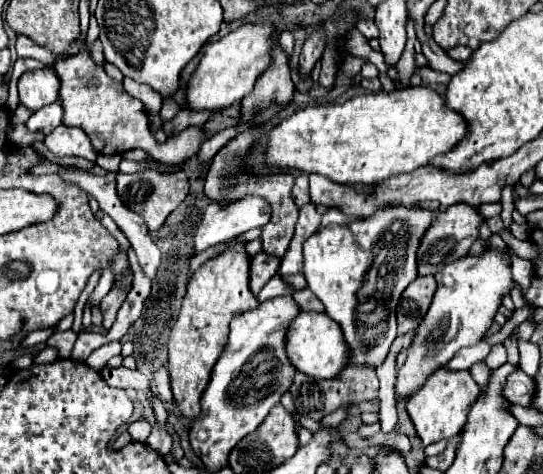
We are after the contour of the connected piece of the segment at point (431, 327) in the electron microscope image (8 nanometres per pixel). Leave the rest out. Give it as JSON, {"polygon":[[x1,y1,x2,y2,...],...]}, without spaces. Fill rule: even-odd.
{"polygon":[[509,247,505,251,485,249,479,257,465,255,455,263,445,265,437,275,437,291,433,303,421,321,417,335,407,349,407,361,397,375,395,391,401,397,411,395,425,383,425,379,445,365,461,347,469,347,479,343,487,329,493,323,497,309,501,307,501,299,513,289,511,275,511,253]]}

